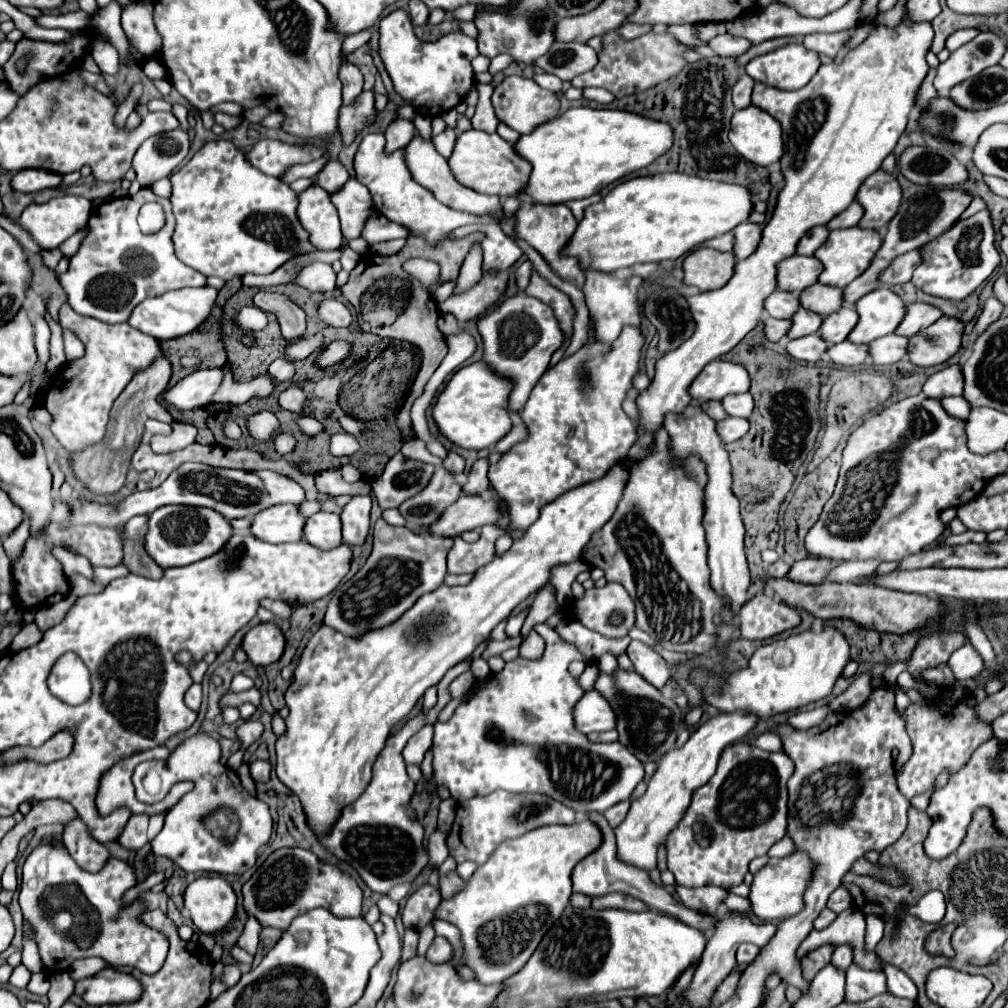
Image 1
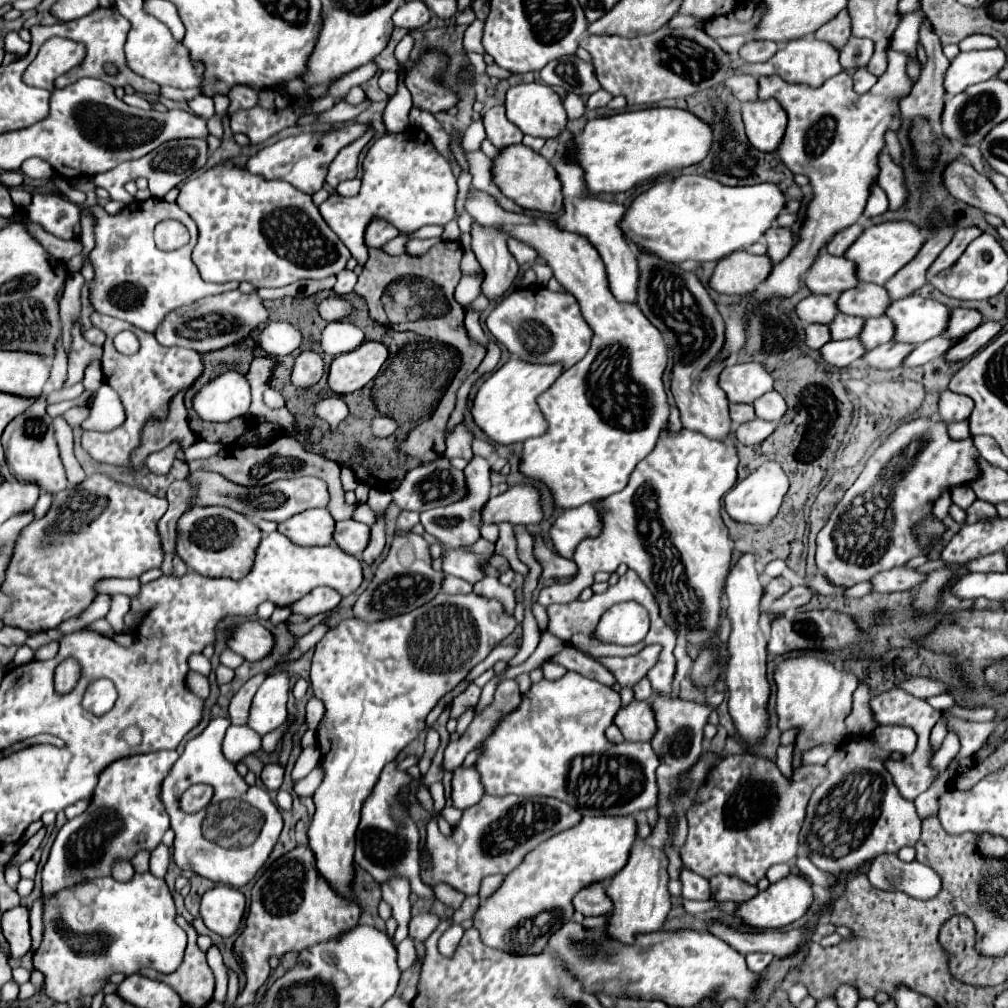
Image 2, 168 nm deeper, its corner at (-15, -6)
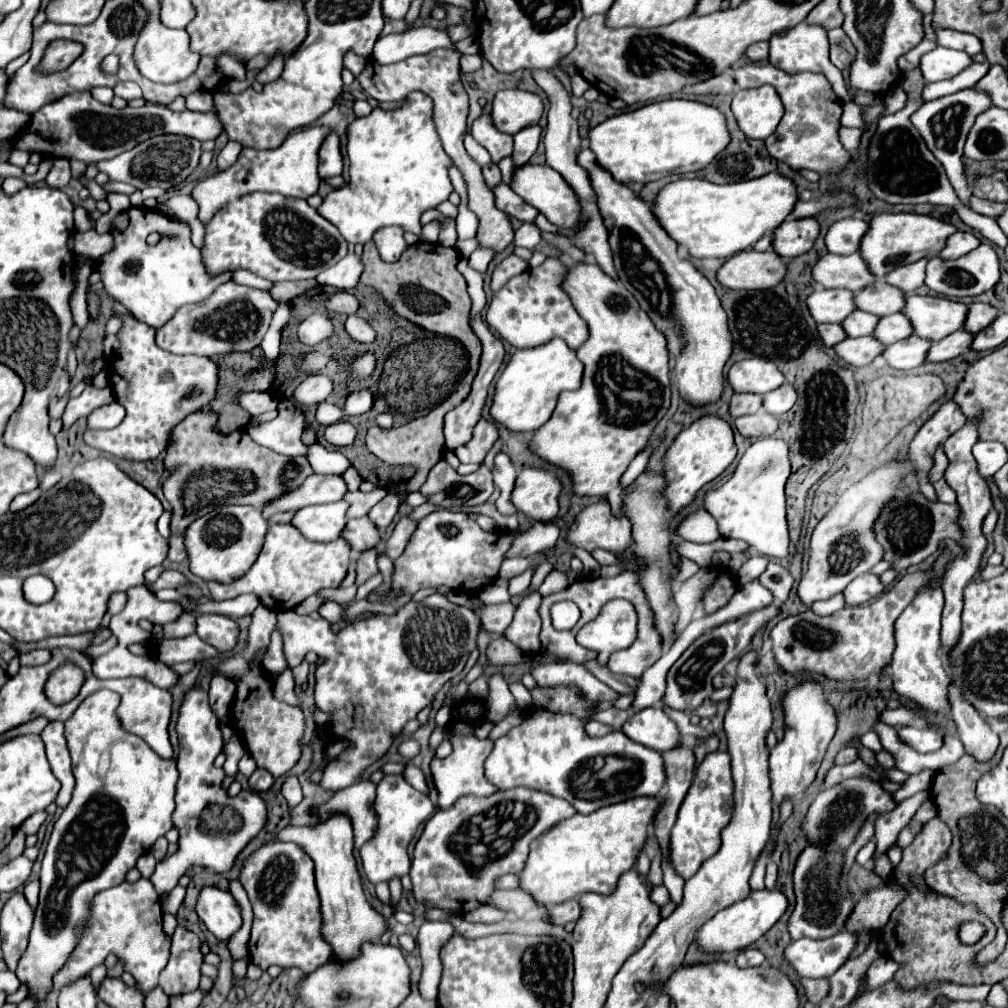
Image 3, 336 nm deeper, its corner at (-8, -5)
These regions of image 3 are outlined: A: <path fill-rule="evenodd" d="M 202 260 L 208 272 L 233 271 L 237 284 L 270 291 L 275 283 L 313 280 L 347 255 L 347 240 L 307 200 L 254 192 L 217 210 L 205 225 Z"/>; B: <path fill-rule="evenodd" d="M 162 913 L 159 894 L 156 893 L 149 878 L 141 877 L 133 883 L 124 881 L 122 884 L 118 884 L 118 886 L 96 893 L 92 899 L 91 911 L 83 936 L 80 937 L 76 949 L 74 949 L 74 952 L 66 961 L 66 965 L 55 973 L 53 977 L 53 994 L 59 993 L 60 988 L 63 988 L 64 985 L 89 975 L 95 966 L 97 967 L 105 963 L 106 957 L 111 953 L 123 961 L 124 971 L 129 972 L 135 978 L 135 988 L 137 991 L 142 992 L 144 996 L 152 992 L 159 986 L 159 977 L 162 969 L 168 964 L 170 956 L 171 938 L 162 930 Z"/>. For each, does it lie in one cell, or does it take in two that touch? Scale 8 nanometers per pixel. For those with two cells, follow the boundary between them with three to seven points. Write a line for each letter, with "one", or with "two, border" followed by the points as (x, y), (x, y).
A: two, border (233, 271), (239, 268), (248, 269), (257, 275), (275, 282)
B: one

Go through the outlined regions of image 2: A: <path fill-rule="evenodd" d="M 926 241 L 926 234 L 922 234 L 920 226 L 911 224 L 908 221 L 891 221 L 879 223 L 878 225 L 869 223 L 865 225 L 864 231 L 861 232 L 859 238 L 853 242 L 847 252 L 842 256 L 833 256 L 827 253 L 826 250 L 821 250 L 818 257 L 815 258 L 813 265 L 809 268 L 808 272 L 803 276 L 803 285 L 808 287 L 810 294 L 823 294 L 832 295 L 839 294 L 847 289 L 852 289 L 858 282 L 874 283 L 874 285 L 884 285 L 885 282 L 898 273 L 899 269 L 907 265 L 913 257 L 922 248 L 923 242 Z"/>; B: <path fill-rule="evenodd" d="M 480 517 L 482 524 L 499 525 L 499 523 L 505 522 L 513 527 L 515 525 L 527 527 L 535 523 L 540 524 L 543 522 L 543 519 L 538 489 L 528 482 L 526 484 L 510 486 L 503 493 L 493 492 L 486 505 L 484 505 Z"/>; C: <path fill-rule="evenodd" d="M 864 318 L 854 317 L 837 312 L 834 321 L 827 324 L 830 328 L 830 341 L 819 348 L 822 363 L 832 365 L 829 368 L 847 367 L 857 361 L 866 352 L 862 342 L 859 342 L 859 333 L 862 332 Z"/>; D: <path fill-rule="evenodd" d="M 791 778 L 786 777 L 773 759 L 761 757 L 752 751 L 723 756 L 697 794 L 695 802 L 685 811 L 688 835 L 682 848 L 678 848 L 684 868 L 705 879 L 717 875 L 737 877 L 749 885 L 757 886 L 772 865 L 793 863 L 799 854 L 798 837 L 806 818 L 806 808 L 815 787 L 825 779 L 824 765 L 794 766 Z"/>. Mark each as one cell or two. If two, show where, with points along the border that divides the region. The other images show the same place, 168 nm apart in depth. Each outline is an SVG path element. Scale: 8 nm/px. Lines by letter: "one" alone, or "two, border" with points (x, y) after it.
A: two, border (842, 256), (845, 256), (854, 265), (854, 272), (858, 281)
B: one
C: two, border (857, 338), (843, 339), (830, 340)
D: one

